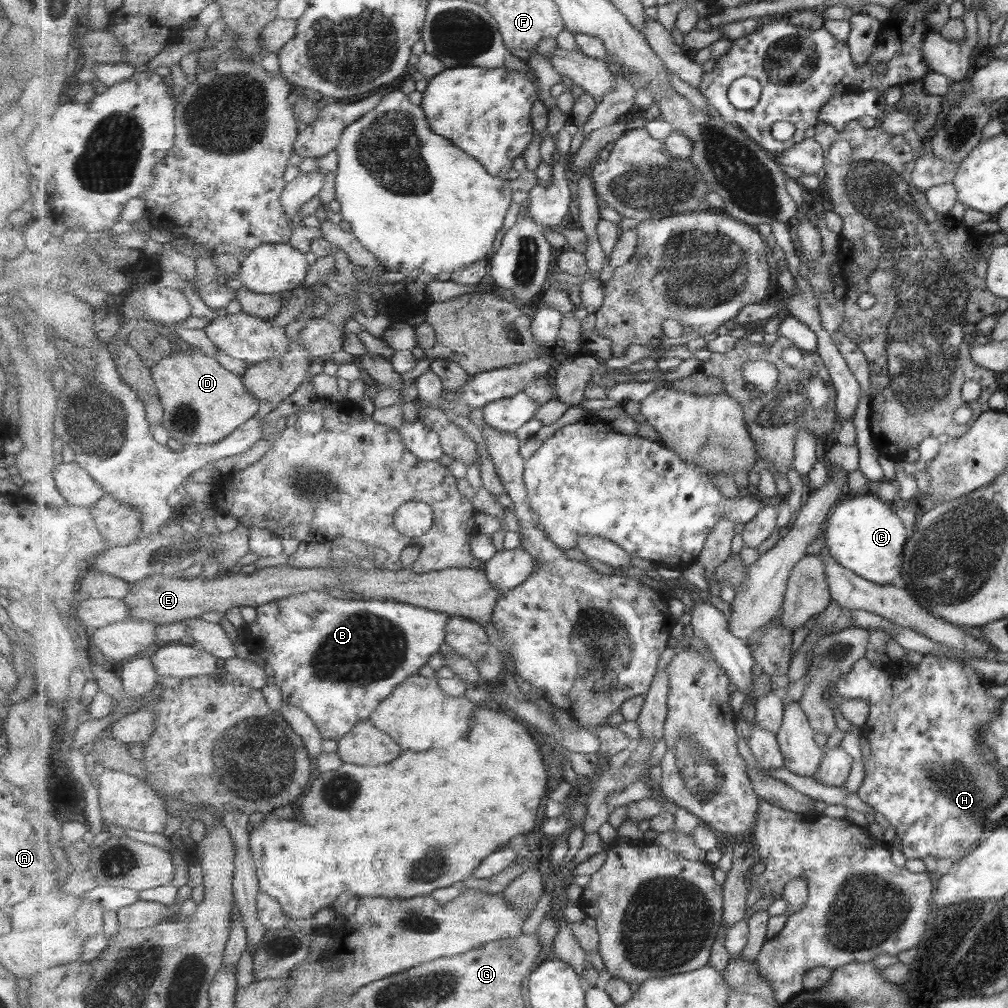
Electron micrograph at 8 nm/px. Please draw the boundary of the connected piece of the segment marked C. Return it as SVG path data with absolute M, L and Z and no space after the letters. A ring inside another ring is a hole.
M867 492L861 496L843 497L832 511L823 537L830 555L843 569L879 586L890 585L891 580L899 578L904 546L910 539L901 520L889 510L889 506Z

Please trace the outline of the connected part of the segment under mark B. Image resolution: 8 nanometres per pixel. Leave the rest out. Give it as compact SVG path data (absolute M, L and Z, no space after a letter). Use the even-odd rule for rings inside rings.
M309 591L303 594L290 596L275 600L271 603L263 604L256 609L258 614L256 621L249 625L249 640L255 638L259 656L274 670L277 687L281 689L283 694L283 702L291 706L301 707L307 713L313 722L316 722L317 728L323 735L324 740L340 741L345 735L352 731L352 728L361 721L371 719L371 715L380 707L384 700L389 699L393 695L395 688L412 675L418 675L419 668L425 666L429 662L429 658L433 654L440 653L444 644L447 642L447 631L451 615L440 611L431 611L421 606L415 606L404 601L397 600L361 600L361 599L339 599L330 596L329 593L323 591Z

